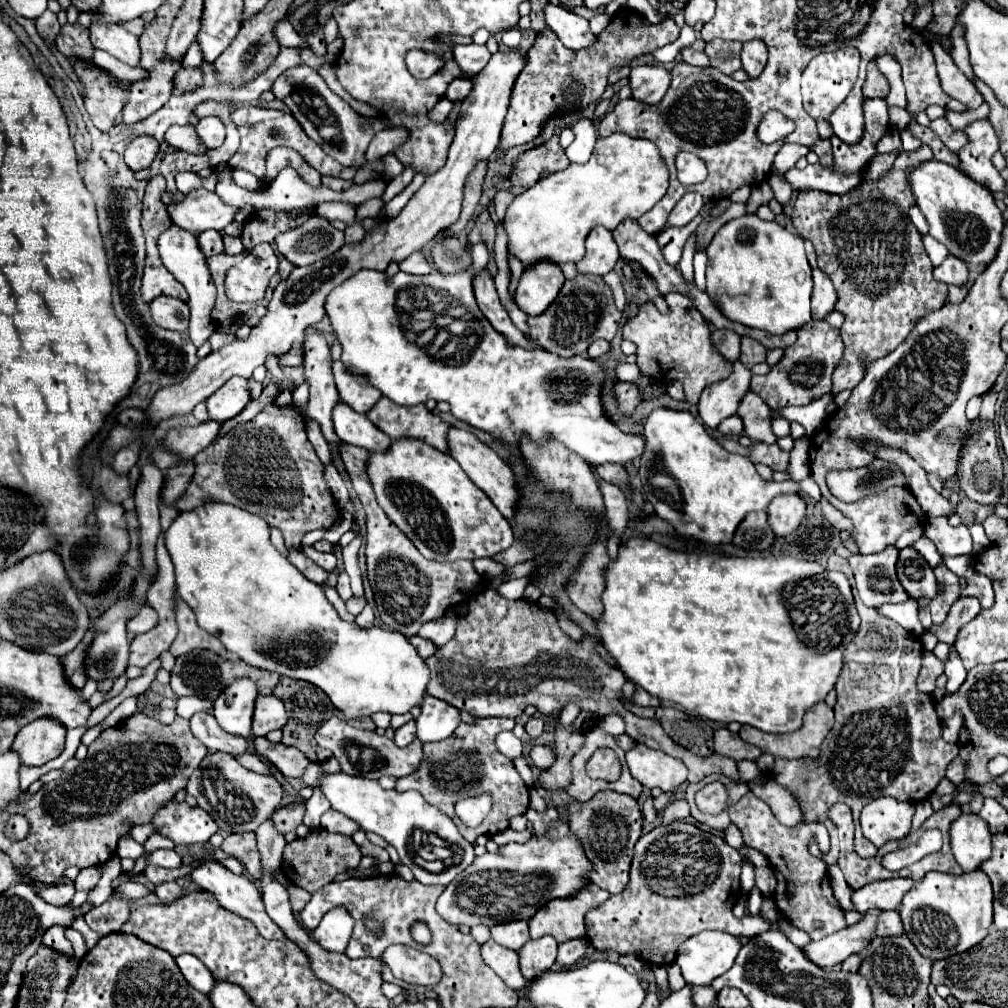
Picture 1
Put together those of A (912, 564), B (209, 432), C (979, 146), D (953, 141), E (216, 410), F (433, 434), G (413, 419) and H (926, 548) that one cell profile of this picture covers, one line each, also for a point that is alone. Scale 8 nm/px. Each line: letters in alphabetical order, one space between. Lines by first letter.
A
B
C
D
E
F G
H

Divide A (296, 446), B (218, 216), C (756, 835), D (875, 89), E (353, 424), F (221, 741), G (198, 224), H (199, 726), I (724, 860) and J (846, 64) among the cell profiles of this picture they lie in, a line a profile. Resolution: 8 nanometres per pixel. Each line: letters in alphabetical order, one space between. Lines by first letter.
A
B G
C
D
E
F H
I
J

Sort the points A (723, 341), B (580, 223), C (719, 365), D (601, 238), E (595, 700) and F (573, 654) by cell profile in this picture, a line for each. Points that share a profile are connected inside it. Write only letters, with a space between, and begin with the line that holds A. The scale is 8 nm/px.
A
B
C
D
E F

